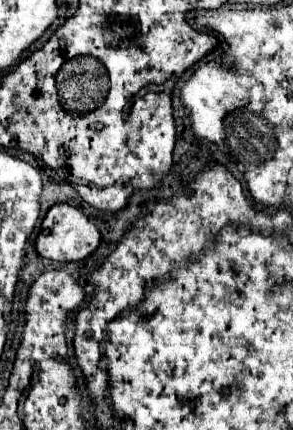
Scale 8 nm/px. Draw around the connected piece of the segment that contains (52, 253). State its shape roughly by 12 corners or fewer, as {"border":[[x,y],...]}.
{"border":[[54,204],[36,238],[40,256],[76,262],[100,230],[70,204]]}

